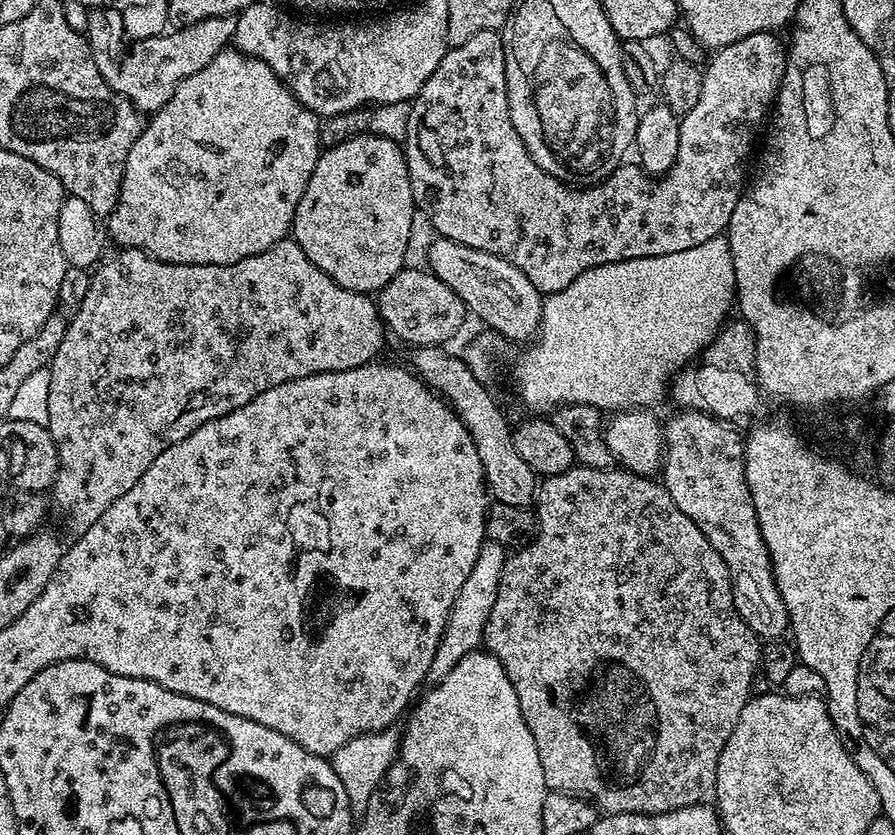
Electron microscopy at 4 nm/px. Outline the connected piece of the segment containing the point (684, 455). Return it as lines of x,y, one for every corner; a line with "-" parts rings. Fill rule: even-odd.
691,410
677,411
672,421
663,425
664,459
662,461
662,483
664,489
674,498
674,506
686,514
706,534
710,546
722,554
722,562
730,570
734,606
738,614
755,632
757,637
768,642
776,642
780,636
789,631
788,611
782,602
782,594
776,585
772,573
772,559
766,550
766,542
762,538
762,530
758,526
758,514
754,510
754,502
750,498
750,486
746,482
746,462
744,461
743,435
732,429
733,425
717,416
709,416
707,412

